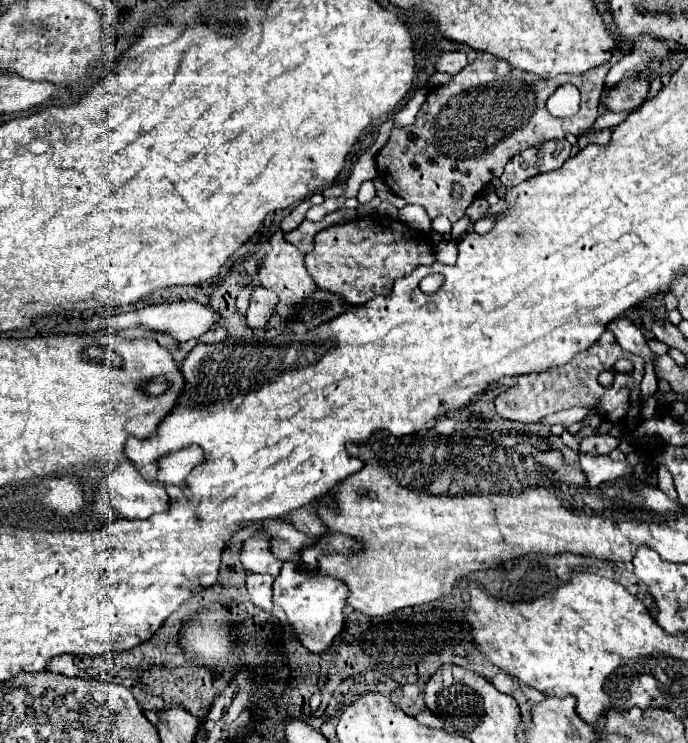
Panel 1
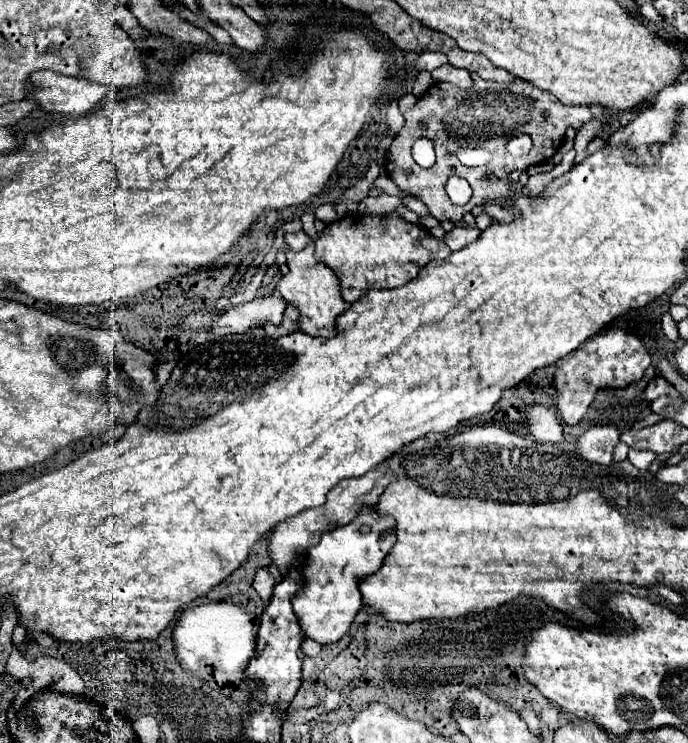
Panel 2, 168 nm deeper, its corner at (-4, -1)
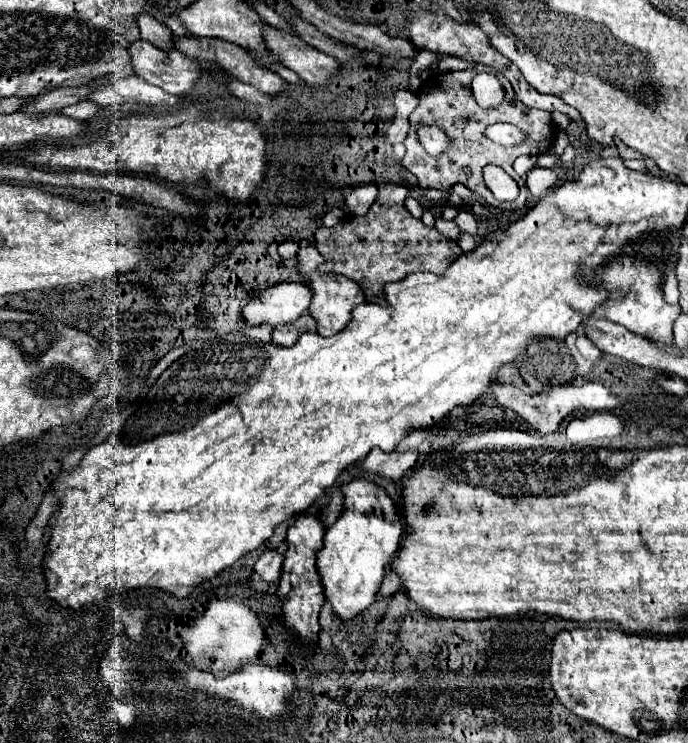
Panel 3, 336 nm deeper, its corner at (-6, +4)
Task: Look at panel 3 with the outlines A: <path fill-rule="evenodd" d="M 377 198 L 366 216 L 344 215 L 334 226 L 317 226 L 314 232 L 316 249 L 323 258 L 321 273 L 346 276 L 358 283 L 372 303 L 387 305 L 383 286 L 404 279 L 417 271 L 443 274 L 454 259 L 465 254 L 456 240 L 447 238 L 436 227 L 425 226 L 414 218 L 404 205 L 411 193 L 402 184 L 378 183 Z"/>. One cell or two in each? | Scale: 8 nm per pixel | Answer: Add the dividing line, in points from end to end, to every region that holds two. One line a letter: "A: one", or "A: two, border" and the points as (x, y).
A: one

